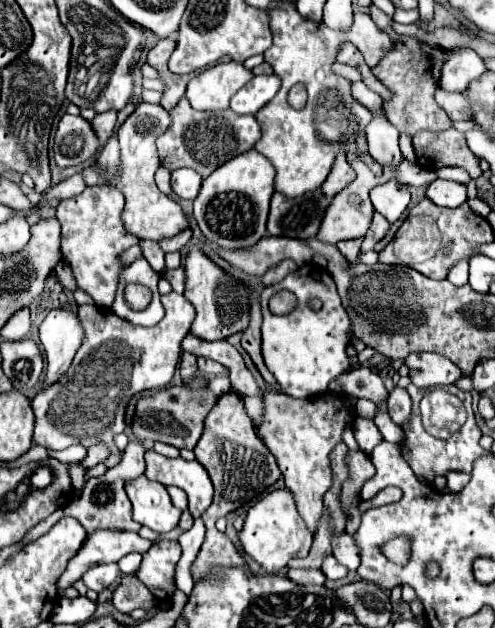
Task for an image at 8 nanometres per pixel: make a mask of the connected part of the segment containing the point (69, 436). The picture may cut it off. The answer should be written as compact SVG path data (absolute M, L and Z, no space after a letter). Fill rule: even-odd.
M172 291L164 297L166 297L166 315L154 327L134 327L128 321L122 321L118 315L110 313L108 307L98 307L98 305L78 307L78 319L82 321L86 333L82 347L78 349L70 369L54 385L50 385L50 389L40 389L38 395L32 399L32 409L36 415L34 441L38 445L46 449L62 451L74 443L80 443L86 449L102 443L110 449L112 455L122 455L122 451L118 451L118 447L114 445L114 435L126 429L124 417L130 399L142 391L162 389L170 385L176 363L180 359L180 343L186 337L186 333L190 333L190 325L194 321L194 307L184 299L184 295Z

